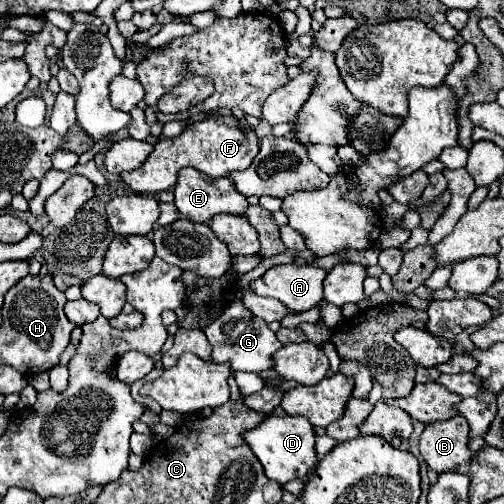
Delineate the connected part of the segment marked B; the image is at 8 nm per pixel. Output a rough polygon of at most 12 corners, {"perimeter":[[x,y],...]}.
{"perimeter":[[461,414],[425,426],[421,456],[437,474],[467,464]]}

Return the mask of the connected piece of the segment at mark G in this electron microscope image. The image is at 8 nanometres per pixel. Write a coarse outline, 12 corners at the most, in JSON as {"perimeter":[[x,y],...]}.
{"perimeter":[[241,300],[205,328],[213,362],[263,372],[283,346]]}

